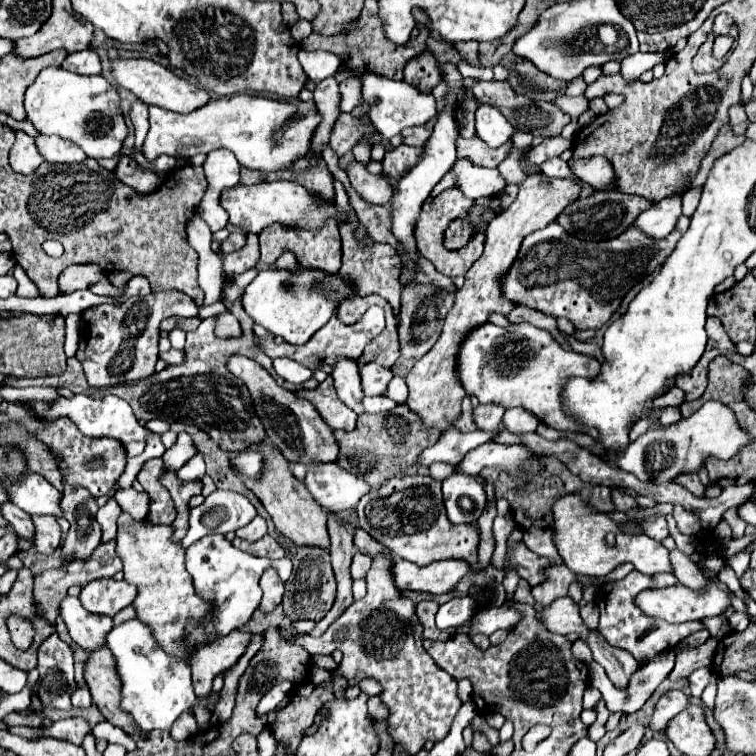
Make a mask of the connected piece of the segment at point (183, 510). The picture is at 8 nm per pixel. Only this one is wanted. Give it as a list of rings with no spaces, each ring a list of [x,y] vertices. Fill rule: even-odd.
[[[163,471],[159,477],[161,485],[171,493],[177,509],[177,519],[173,521],[173,541],[181,541],[189,529],[189,499],[199,495],[203,489],[201,481],[181,481],[175,471]]]

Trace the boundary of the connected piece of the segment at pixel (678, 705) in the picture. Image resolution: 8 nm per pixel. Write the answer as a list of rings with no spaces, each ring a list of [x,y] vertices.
[[[673,689],[673,691],[665,693],[665,695],[657,701],[655,711],[651,713],[651,719],[649,719],[651,729],[657,731],[657,733],[665,731],[667,725],[669,725],[669,721],[671,721],[673,717],[677,717],[677,713],[685,711],[687,707],[689,707],[689,697],[687,697],[683,691]]]

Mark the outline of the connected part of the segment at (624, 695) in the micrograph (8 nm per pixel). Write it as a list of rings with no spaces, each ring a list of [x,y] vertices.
[[[675,651],[659,653],[655,659],[633,673],[629,689],[617,689],[613,681],[609,681],[605,669],[595,661],[589,665],[589,677],[591,685],[601,691],[607,709],[611,713],[629,715],[639,711],[647,703],[647,699],[655,693],[659,683],[671,673],[673,665],[675,665]]]

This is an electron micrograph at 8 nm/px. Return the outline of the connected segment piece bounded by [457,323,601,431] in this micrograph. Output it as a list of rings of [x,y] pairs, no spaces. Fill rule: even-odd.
[[[485,323],[473,329],[459,349],[459,379],[469,395],[477,395],[481,403],[497,403],[505,409],[523,407],[545,425],[559,431],[577,431],[577,421],[565,417],[561,393],[569,377],[597,377],[601,365],[597,359],[565,351],[547,331],[531,323],[501,329]]]

